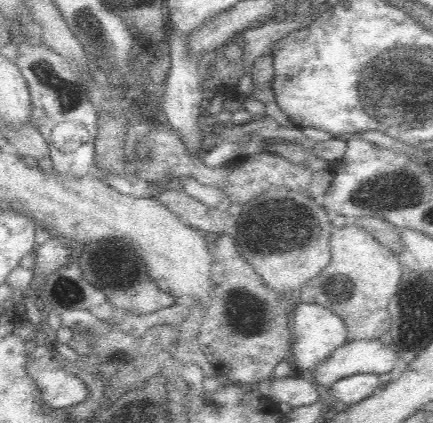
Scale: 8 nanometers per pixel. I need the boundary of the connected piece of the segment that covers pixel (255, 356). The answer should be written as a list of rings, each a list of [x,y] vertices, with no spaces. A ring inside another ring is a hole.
[[[230,236],[220,238],[212,254],[212,292],[198,342],[212,366],[222,372],[230,384],[260,384],[274,376],[274,368],[288,360],[292,350],[292,332],[288,328],[288,312],[294,310],[296,296],[280,294],[256,276],[254,268],[234,254],[236,246]]]

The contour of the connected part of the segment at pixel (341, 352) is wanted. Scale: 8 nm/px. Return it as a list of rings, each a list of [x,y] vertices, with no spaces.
[[[356,340],[356,342],[346,342],[340,348],[336,348],[336,352],[332,352],[332,356],[328,360],[324,360],[322,364],[318,364],[314,368],[314,384],[322,384],[322,386],[334,386],[338,380],[354,376],[354,374],[394,374],[396,368],[402,368],[398,364],[398,356],[396,352],[386,346],[388,342],[384,340]]]

